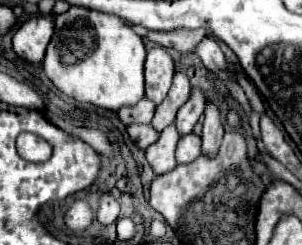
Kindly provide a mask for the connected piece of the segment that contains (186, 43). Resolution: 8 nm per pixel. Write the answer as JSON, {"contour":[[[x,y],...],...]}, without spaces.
{"contour":[[[132,26],[140,36],[148,36],[148,40],[164,46],[164,48],[172,48],[180,54],[194,54],[196,46],[204,40],[206,30],[174,30],[174,32],[152,32],[152,30],[142,30],[140,26]]]}

